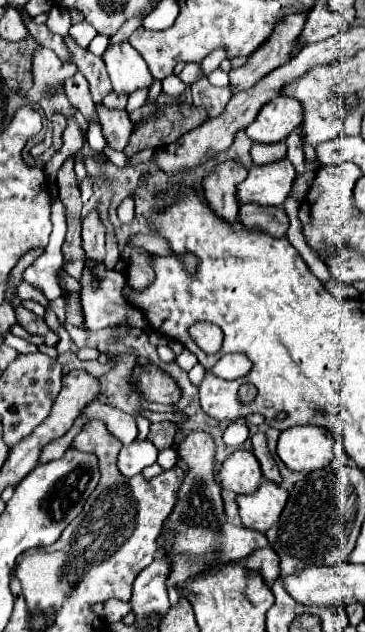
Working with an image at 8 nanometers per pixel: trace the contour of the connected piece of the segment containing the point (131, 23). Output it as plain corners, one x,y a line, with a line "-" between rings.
135,17
135,19
129,19
113,37
111,37
111,41
109,41
109,45
115,45
115,43
119,43
119,41
125,41
137,27
141,25
141,17

